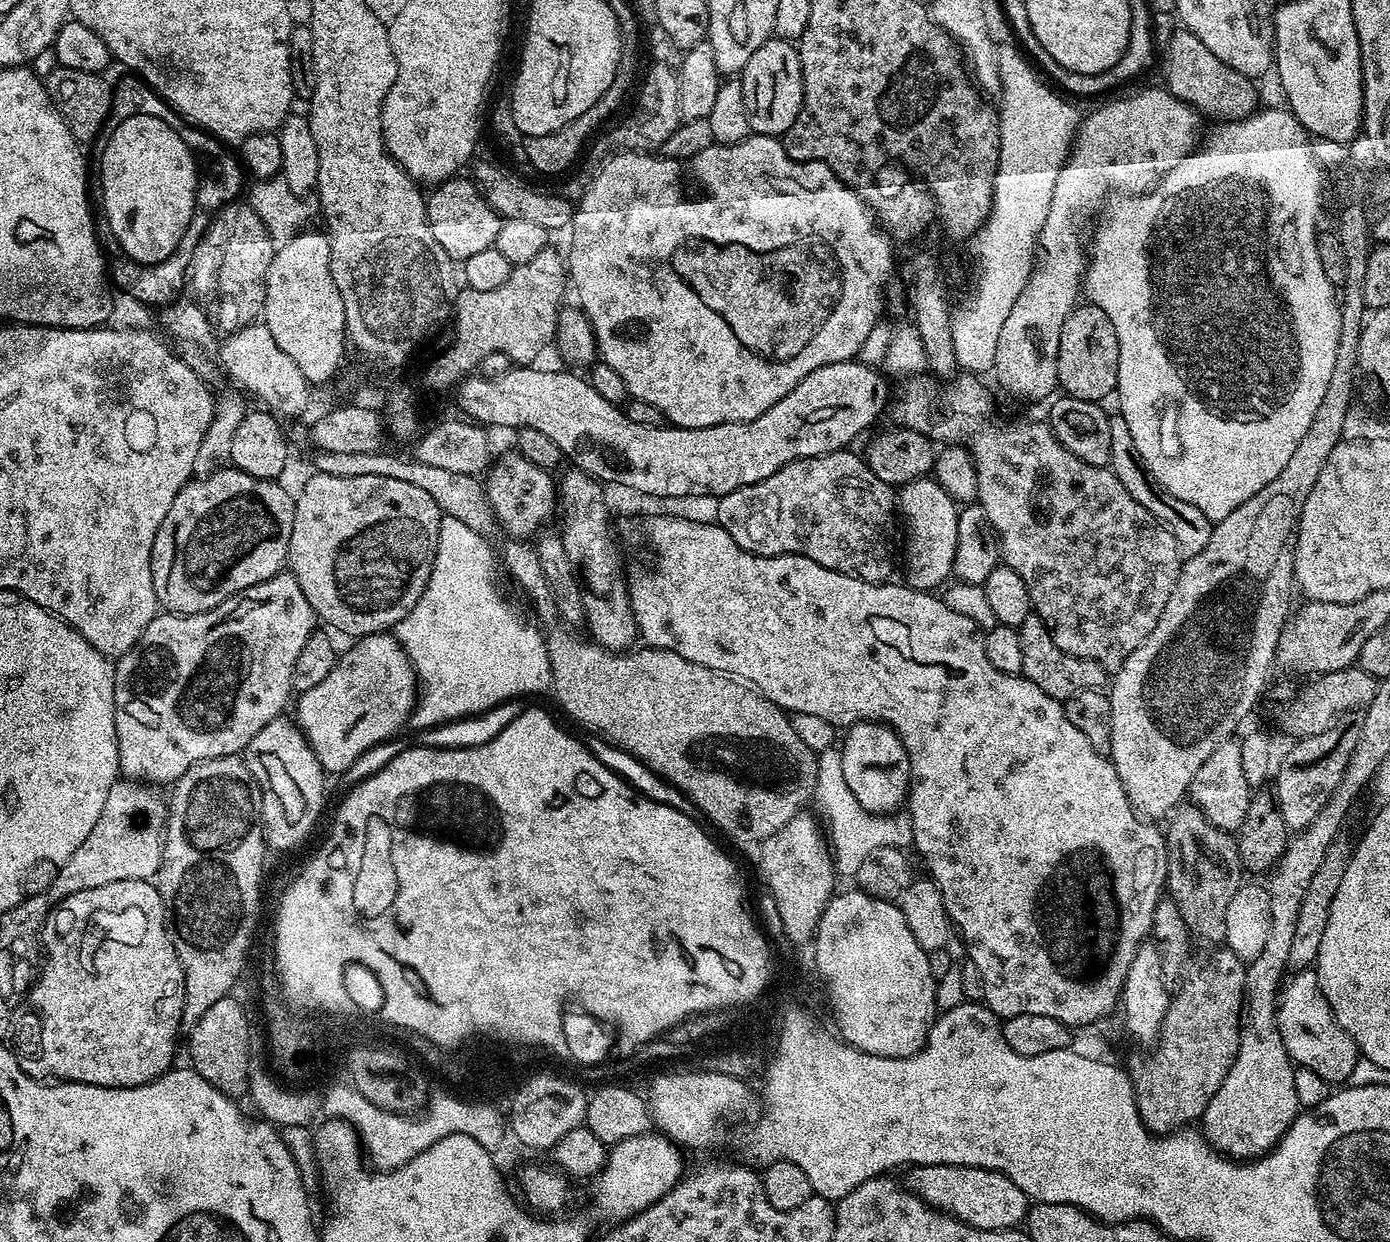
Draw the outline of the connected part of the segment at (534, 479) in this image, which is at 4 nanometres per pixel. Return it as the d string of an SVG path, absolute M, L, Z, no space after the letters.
M511 455L504 456L501 460L499 457L489 467L483 486L496 515L497 525L503 531L505 528L509 537L532 538L545 527L543 524L552 515L557 515L558 484L554 476L552 480L553 473L549 469L534 466L534 462L530 462L525 456Z

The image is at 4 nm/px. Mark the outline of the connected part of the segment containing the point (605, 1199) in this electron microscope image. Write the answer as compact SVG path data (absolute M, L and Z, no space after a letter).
M655 1131L611 1145L607 1164L591 1181L592 1204L597 1214L609 1216L612 1222L623 1222L670 1194L686 1172L680 1154L681 1149L676 1144Z

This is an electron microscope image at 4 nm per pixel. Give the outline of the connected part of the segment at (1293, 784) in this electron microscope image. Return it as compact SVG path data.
M1340 722L1340 740L1336 740L1336 744L1308 744L1308 748L1316 748L1316 752L1324 752L1320 760L1312 760L1312 764L1300 764L1300 768L1277 767L1274 776L1274 780L1276 778L1274 795L1280 808L1280 816L1291 831L1303 831L1314 820L1318 810L1329 801L1329 795L1333 792L1334 786L1338 786L1345 772L1349 754L1357 745L1359 733L1360 728L1357 723Z

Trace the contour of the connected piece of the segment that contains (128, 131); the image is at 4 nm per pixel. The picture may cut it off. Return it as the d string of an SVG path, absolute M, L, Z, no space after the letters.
M138 114L126 118L122 123L115 125L111 129L113 132L107 133L108 145L104 148L104 153L100 156L100 200L104 203L104 220L108 223L108 228L112 231L112 236L116 239L116 244L121 249L123 255L130 257L131 260L137 260L139 264L157 264L166 258L170 258L170 254L174 254L174 250L178 246L178 242L182 242L182 234L186 234L186 226L190 226L190 218L196 212L196 186L198 183L198 161L193 156L192 151L186 146L186 142L182 142L182 138L170 126L166 126L166 122L162 122L162 118L151 116L150 114Z

